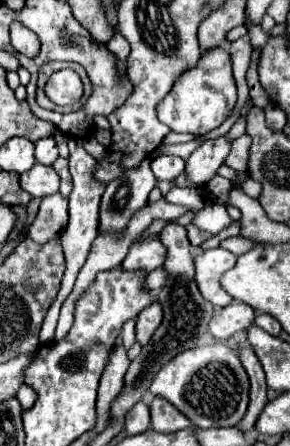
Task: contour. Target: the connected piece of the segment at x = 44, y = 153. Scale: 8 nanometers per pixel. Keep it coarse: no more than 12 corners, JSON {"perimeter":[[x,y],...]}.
{"perimeter":[[55,140],[35,142],[39,164],[51,166],[59,158]]}

